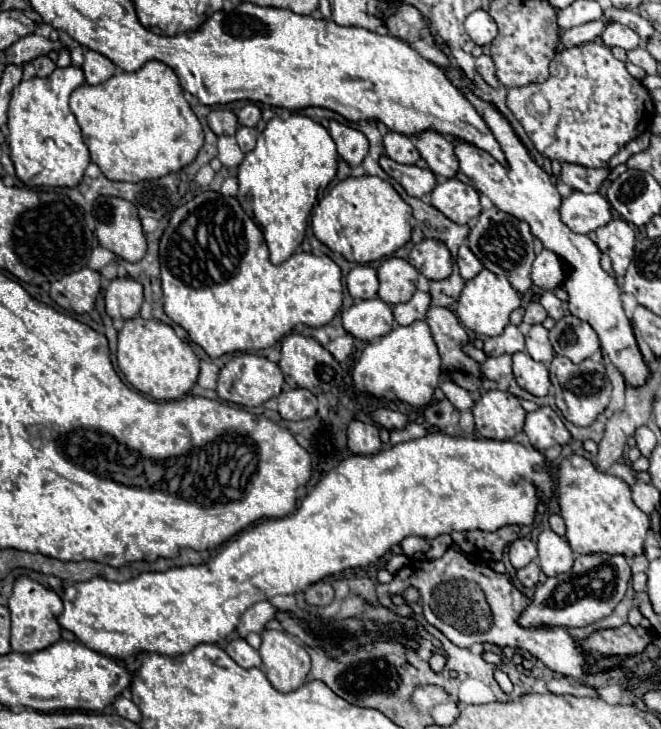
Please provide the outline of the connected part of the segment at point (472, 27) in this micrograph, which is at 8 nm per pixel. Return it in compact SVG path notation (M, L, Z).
M478 9L478 11L470 13L470 17L466 17L464 29L466 29L468 37L476 45L488 45L496 37L496 23L494 23L494 19L486 11L482 11L482 9Z

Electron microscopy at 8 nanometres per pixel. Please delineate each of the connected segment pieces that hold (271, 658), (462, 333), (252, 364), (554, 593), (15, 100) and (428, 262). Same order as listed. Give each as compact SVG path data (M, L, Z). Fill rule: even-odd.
M262 631L262 671L268 681L282 693L290 689L298 689L306 683L306 675L310 671L310 655L296 639L284 631Z
M430 307L426 323L432 329L432 337L442 357L442 375L462 389L478 395L484 375L480 371L480 363L462 351L470 339L456 315L446 307Z
M240 353L234 355L222 369L220 369L220 377L218 377L218 397L230 403L238 403L244 407L256 407L262 405L264 401L268 401L270 397L278 397L280 389L284 383L284 375L280 371L280 367L272 361L268 361L266 357L260 355L252 355L252 353Z
M590 553L580 555L568 573L548 577L546 583L538 585L532 603L518 619L524 627L550 625L550 627L584 627L598 619L608 617L614 607L624 599L632 571L624 555Z
M56 67L48 77L20 81L12 91L8 109L8 145L18 179L28 187L76 187L90 163L80 125L68 107L70 93L84 83L80 67Z
M422 239L410 251L408 259L426 279L440 281L452 273L452 257L446 245L438 239Z

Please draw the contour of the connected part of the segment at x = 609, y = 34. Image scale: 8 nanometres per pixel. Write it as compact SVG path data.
M608 23L604 33L602 33L602 41L608 45L608 47L622 47L622 49L636 49L640 47L640 37L636 31L632 31L630 27L626 25L620 25L620 23Z

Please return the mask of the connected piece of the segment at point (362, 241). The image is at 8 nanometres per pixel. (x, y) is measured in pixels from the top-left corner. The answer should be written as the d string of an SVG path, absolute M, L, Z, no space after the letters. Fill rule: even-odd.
M348 177L328 191L312 211L314 235L348 261L372 263L394 255L410 241L412 207L380 177Z

